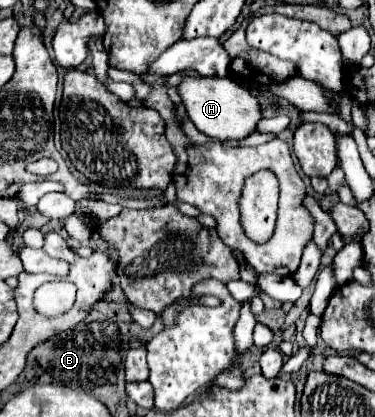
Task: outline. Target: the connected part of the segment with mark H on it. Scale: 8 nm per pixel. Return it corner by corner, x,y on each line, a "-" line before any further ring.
230,77
184,79
178,85
178,91
196,129
216,141
242,141
256,131
258,121
262,119
262,105
258,97
254,97
250,89
246,89
238,81
232,81

